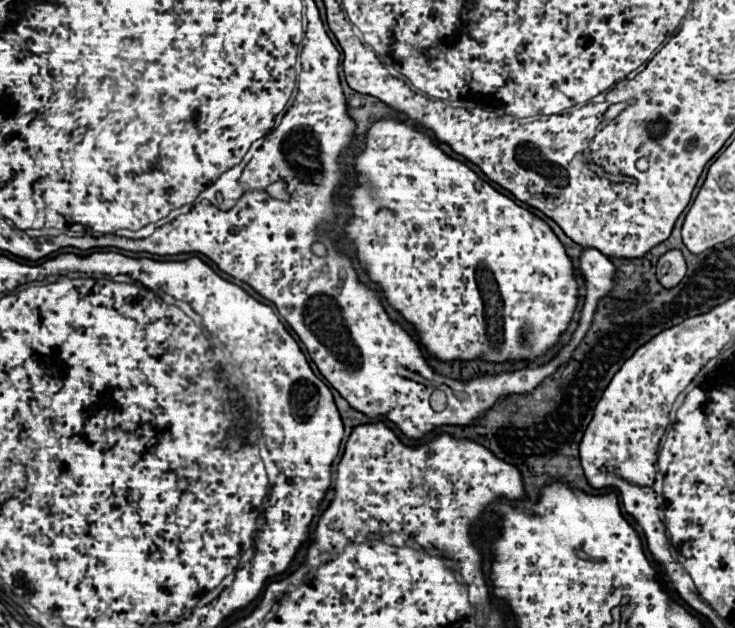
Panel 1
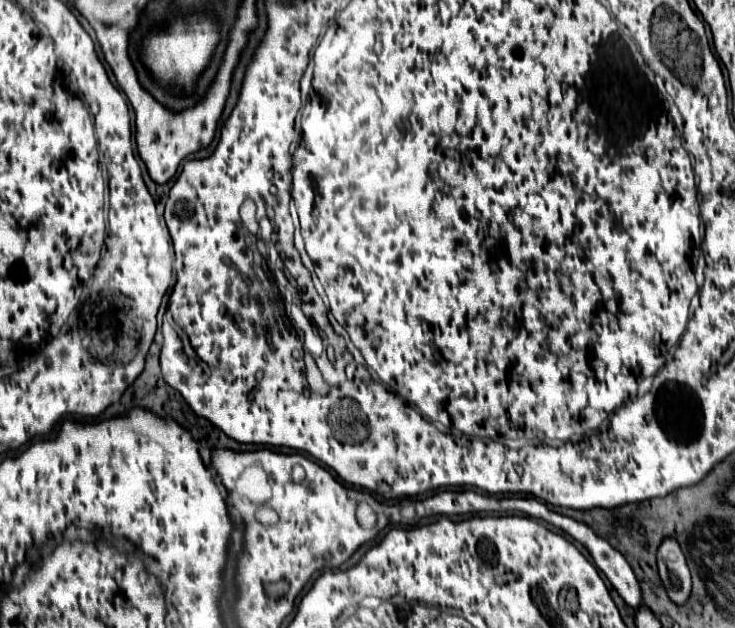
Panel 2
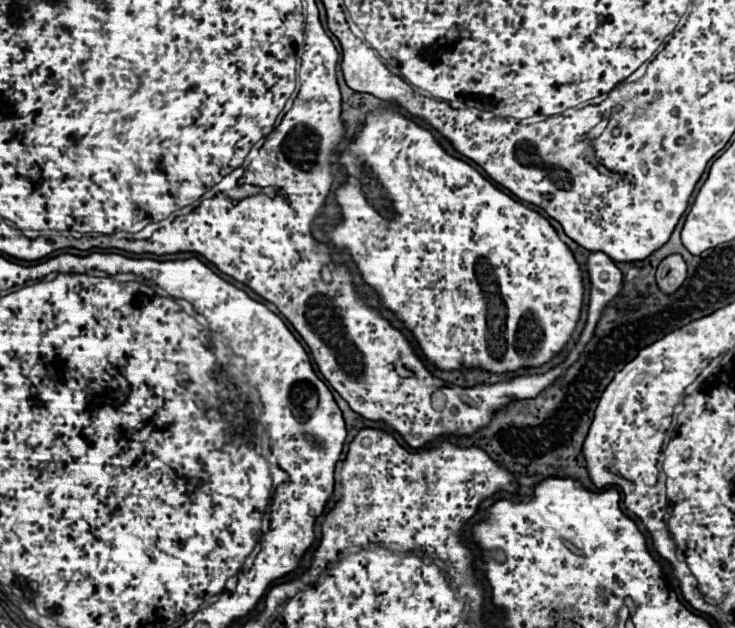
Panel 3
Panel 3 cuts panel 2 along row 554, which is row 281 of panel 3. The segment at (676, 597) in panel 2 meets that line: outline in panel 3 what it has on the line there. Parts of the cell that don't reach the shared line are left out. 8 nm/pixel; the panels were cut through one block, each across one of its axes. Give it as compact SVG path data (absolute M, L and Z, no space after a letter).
M672 254L664 258L656 270L656 280L664 294L672 294L674 290L678 290L678 286L682 286L682 282L686 280L686 264L682 256Z

